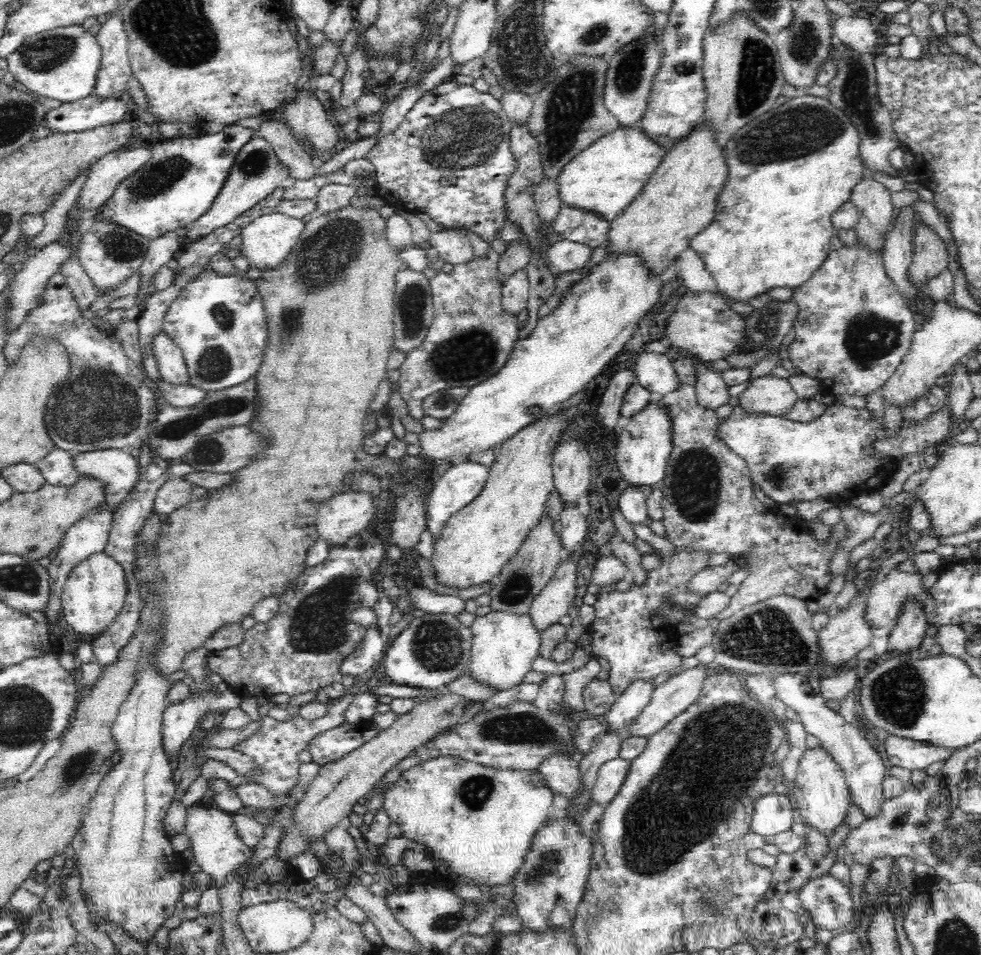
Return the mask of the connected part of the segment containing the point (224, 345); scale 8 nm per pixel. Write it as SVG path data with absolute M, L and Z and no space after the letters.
M214 269L204 270L182 285L180 294L169 303L164 313L161 330L181 348L188 371L187 384L208 393L238 386L255 377L270 340L267 314L256 283L245 276L221 275Z

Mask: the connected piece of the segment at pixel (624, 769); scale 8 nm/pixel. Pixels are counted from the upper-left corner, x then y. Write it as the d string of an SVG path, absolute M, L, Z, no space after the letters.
M620 757L605 762L599 768L596 781L590 790L591 800L604 807L612 802L630 773L630 765L631 761Z

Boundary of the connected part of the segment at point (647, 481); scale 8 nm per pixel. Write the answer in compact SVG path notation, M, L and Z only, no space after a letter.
M654 399L644 410L630 417L630 421L617 435L615 463L617 474L628 486L654 491L663 482L665 466L671 453L671 422L668 413Z

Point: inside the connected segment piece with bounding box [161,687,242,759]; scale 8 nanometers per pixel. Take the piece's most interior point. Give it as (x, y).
(179, 718)

